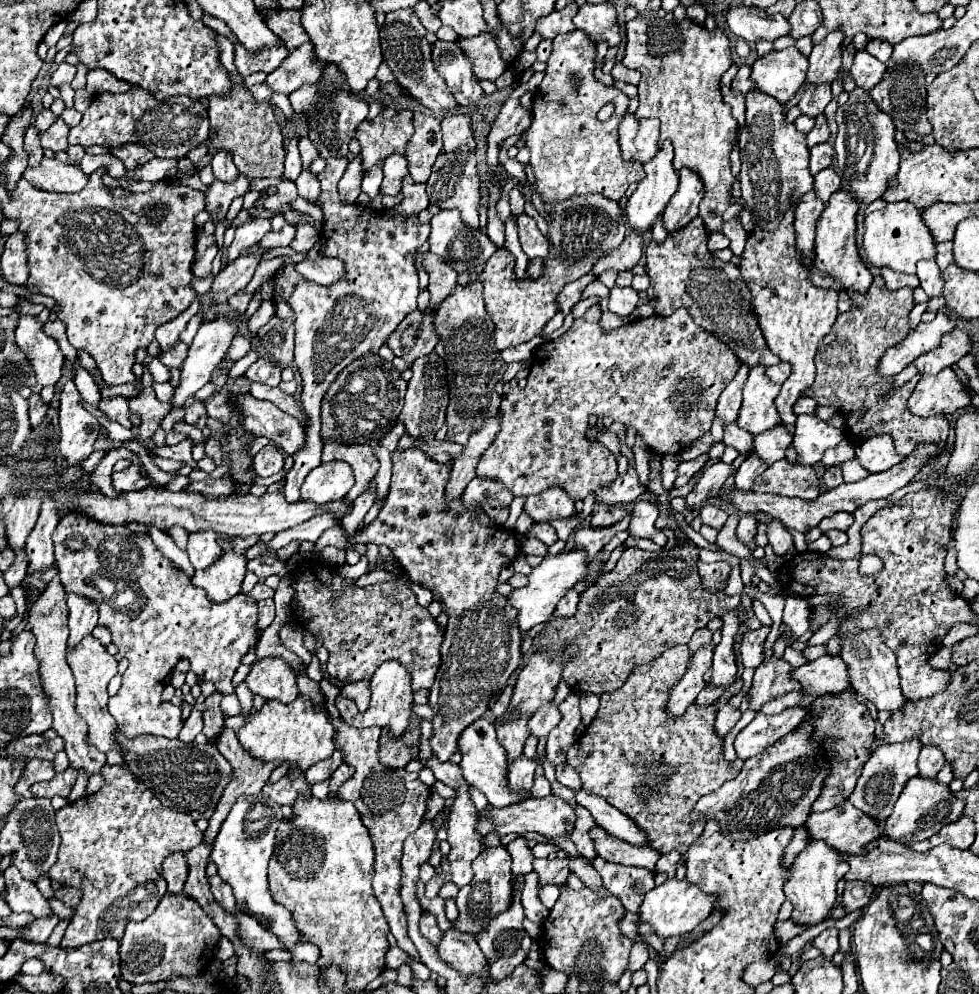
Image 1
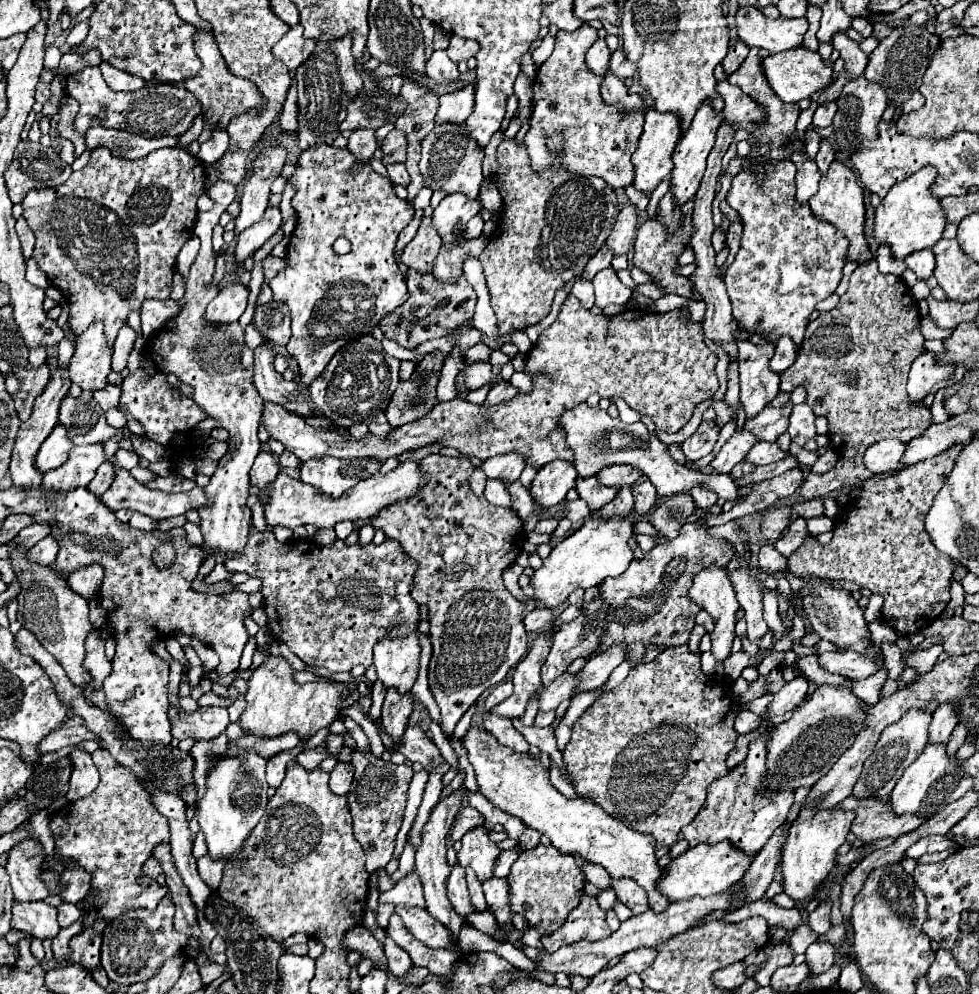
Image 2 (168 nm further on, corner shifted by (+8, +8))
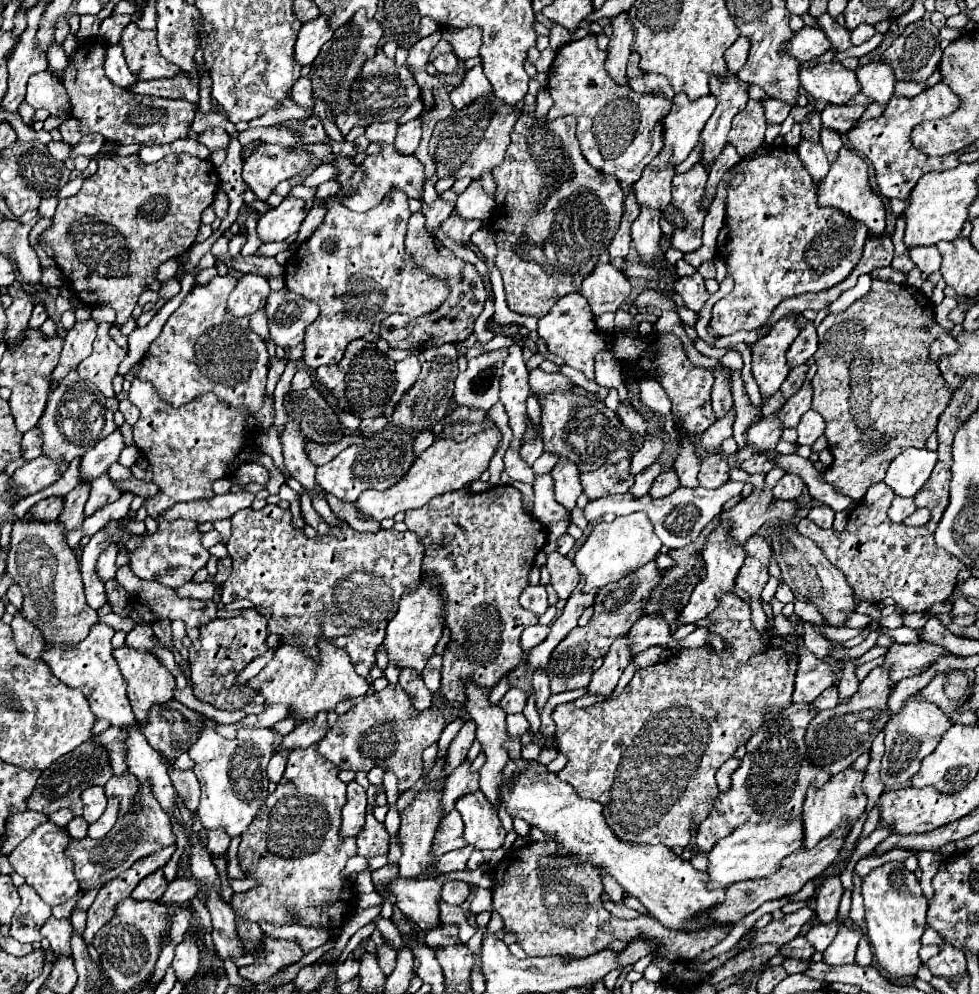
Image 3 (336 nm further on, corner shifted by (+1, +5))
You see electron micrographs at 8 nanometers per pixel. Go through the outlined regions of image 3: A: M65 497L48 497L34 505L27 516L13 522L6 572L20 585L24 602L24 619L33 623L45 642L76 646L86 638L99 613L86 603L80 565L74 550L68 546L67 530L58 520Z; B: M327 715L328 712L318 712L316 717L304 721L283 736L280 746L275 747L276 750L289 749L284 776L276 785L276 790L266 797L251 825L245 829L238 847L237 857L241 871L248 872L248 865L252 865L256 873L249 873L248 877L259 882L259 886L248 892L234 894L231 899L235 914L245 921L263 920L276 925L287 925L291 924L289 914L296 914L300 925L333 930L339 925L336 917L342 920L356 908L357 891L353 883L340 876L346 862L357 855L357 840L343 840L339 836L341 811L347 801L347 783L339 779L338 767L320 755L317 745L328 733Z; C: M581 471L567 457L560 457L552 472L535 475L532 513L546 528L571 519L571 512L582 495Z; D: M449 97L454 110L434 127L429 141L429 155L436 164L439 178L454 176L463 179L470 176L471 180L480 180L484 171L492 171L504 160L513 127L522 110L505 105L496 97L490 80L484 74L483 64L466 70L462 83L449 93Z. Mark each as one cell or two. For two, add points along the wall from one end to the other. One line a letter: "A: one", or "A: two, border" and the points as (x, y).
A: two, border (27, 516), (30, 515), (40, 520), (57, 520)
B: two, border (316, 744), (305, 748), (292, 748), (289, 750)
C: two, border (551, 472), (554, 483), (554, 497), (570, 512)
D: two, border (492, 92), (480, 95), (462, 107), (454, 109)

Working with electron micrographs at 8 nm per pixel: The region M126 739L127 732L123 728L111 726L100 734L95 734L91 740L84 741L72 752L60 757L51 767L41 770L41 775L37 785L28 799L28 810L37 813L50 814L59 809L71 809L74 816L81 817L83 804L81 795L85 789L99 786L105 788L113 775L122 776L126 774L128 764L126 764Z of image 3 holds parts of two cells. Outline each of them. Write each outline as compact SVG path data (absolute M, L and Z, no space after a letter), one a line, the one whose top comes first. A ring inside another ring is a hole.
M113 726L91 738L93 741L100 742L101 745L107 746L109 754L111 754L112 770L115 775L119 776L129 771L128 764L126 764L126 739L127 732L123 728Z
M88 740L76 747L72 752L60 757L51 767L41 770L37 785L28 799L28 810L50 814L59 809L71 809L74 816L81 817L83 804L81 795L85 789L99 786L105 788L111 777L115 775L111 765L111 754L107 746L100 742Z

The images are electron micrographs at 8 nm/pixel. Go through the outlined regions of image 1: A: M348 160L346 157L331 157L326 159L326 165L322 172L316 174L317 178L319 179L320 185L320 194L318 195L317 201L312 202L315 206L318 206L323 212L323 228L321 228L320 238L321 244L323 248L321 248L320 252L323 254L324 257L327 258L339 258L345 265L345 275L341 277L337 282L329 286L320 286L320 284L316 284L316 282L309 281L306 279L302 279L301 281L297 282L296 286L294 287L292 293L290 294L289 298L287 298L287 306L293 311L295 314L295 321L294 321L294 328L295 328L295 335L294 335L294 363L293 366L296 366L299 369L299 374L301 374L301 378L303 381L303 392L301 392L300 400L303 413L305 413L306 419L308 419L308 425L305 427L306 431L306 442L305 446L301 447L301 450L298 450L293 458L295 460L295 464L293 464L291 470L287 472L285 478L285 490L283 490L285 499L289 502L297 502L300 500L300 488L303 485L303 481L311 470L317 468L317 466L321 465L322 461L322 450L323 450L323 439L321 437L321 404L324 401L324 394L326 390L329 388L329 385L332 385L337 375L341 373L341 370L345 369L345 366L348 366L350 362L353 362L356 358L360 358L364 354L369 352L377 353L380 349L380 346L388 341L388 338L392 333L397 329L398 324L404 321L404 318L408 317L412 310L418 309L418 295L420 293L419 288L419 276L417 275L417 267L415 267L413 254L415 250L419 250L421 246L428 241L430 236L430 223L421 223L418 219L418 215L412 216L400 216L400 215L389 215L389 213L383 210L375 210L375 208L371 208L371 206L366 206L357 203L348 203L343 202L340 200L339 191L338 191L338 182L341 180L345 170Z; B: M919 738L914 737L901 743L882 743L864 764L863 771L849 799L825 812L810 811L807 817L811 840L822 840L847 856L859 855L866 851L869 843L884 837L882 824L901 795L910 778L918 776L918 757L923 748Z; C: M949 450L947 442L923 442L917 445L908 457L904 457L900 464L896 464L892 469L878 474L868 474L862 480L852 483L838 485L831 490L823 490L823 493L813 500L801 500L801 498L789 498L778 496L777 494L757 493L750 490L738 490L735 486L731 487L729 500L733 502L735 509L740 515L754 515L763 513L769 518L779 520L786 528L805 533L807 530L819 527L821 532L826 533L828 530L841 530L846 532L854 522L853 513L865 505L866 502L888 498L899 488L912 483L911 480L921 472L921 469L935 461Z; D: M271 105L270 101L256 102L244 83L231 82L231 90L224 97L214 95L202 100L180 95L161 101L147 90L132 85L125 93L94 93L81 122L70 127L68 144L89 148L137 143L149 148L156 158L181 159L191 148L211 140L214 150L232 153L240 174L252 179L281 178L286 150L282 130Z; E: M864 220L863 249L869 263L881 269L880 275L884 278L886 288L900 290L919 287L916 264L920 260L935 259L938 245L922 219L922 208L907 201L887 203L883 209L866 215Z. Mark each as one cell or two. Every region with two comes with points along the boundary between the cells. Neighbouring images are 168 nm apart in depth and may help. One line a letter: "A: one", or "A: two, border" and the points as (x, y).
A: one
B: two, border (847, 799), (864, 812), (881, 824)
C: two, border (852, 514), (845, 511), (837, 511), (826, 516), (818, 526)
D: two, border (205, 100), (209, 120), (208, 139)
E: two, border (881, 269), (887, 265), (898, 272), (915, 275)

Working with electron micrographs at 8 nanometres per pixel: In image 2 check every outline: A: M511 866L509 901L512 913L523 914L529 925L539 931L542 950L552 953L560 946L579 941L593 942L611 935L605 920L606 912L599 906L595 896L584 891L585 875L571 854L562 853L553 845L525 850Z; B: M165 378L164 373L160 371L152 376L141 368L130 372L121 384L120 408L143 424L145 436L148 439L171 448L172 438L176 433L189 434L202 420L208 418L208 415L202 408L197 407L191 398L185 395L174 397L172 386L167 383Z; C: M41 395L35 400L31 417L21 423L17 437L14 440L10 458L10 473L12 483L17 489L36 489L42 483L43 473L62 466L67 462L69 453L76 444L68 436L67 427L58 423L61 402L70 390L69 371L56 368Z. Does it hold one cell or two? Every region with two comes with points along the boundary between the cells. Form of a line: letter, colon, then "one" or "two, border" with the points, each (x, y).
A: two, border (583, 891), (577, 895), (577, 904), (564, 917), (561, 923), (550, 933), (541, 935)
B: one
C: two, border (57, 422), (42, 442), (34, 457), (36, 467), (42, 473)

